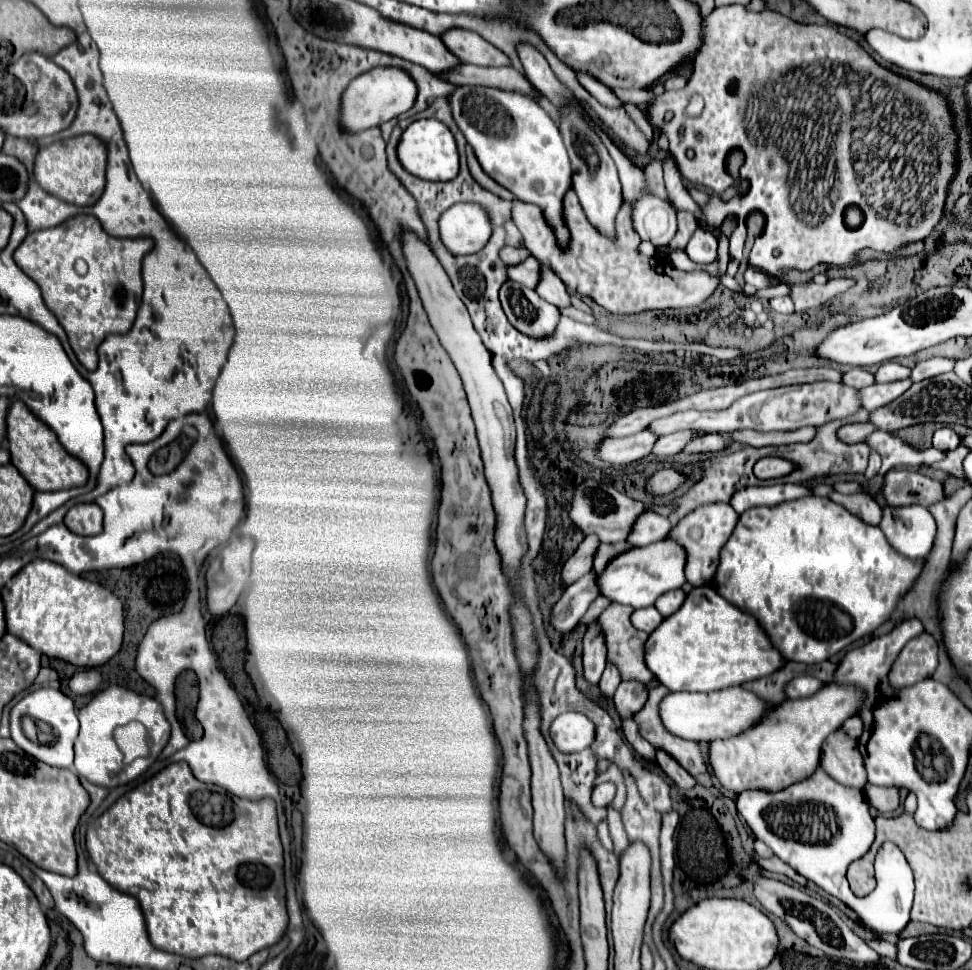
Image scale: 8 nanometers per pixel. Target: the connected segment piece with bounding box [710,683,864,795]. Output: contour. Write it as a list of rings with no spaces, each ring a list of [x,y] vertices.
[[[828,683],[806,699],[782,701],[748,731],[730,739],[712,741],[710,765],[714,775],[736,795],[744,789],[780,791],[806,779],[820,763],[820,747],[824,739],[860,709],[860,701],[864,701],[864,691],[858,685],[840,683]]]

